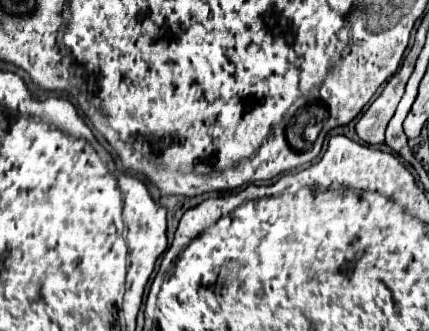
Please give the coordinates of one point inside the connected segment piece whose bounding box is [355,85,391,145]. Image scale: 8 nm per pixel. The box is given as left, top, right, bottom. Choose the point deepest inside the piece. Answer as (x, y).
(371, 127)

